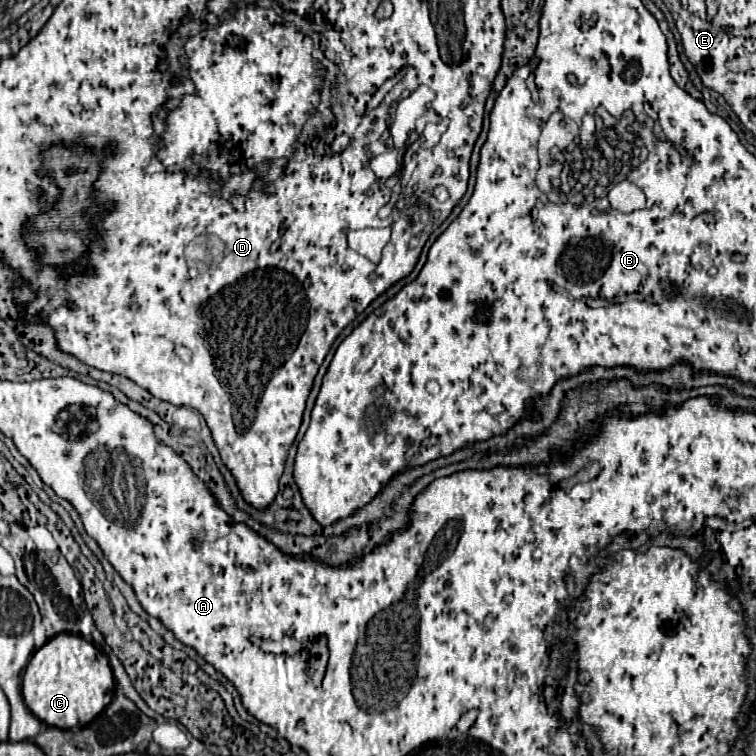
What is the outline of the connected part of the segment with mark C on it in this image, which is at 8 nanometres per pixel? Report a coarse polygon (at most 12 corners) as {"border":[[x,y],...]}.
{"border":[[74,634],[38,648],[26,706],[76,728],[112,700],[108,658]]}

